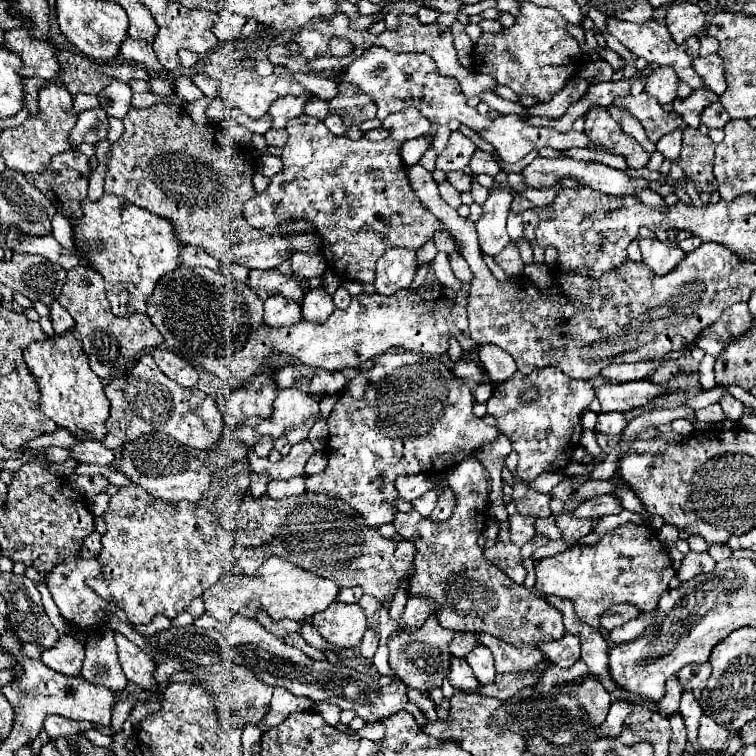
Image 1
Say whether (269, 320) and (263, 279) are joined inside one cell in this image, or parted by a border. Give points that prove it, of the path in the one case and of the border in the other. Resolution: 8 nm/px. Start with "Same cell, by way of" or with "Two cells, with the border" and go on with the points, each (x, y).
Two cells, with the border (264, 300), (271, 295), (280, 295), (292, 299), (294, 302), (301, 303)

